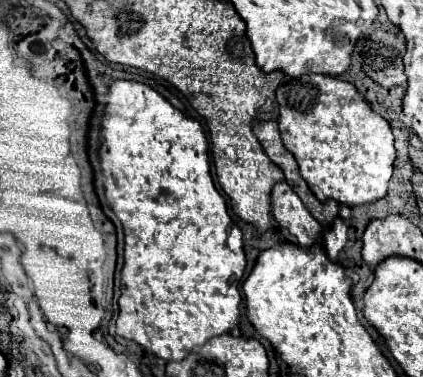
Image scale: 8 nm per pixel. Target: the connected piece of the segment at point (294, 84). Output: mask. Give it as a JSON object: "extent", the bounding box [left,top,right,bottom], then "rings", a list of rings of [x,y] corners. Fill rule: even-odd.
{"extent":[275,76,395,206],"rings":[[[311,76],[307,82],[291,80],[279,86],[275,98],[279,104],[279,132],[283,146],[297,158],[301,176],[319,202],[337,200],[345,206],[361,206],[387,196],[387,184],[395,160],[391,126],[381,114],[373,112],[371,106],[363,102],[353,84],[335,76]]]}

